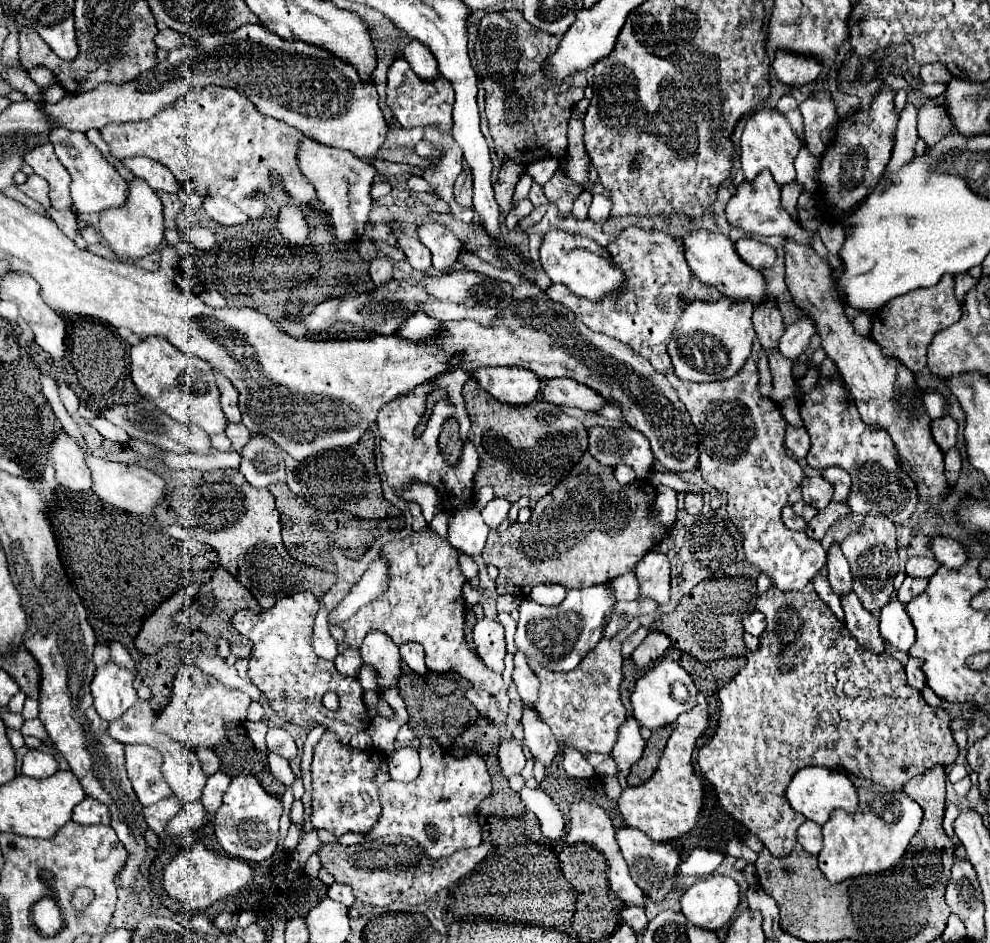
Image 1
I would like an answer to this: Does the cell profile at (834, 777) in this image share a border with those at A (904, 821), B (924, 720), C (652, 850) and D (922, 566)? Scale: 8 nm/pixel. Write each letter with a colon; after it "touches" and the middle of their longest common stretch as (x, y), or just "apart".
A: touches (839, 809)
B: touches (794, 775)
C: apart
D: apart

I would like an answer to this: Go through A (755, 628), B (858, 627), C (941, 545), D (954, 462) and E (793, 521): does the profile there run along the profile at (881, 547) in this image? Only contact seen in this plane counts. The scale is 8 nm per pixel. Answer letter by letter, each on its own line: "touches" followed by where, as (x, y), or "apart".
A: apart
B: touches (861, 602)
C: apart
D: apart
E: apart

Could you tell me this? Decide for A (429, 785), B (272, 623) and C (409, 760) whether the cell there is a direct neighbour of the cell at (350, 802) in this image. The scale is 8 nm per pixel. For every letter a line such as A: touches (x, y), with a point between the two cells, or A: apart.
A: touches (380, 805)
B: touches (337, 738)
C: touches (387, 767)

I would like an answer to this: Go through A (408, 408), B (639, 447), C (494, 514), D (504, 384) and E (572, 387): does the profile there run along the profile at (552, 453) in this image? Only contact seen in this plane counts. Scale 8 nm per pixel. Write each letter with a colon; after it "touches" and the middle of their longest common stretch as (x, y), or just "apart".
A: touches (467, 434)
B: touches (587, 441)
C: touches (503, 498)
D: touches (500, 401)
E: touches (549, 401)

